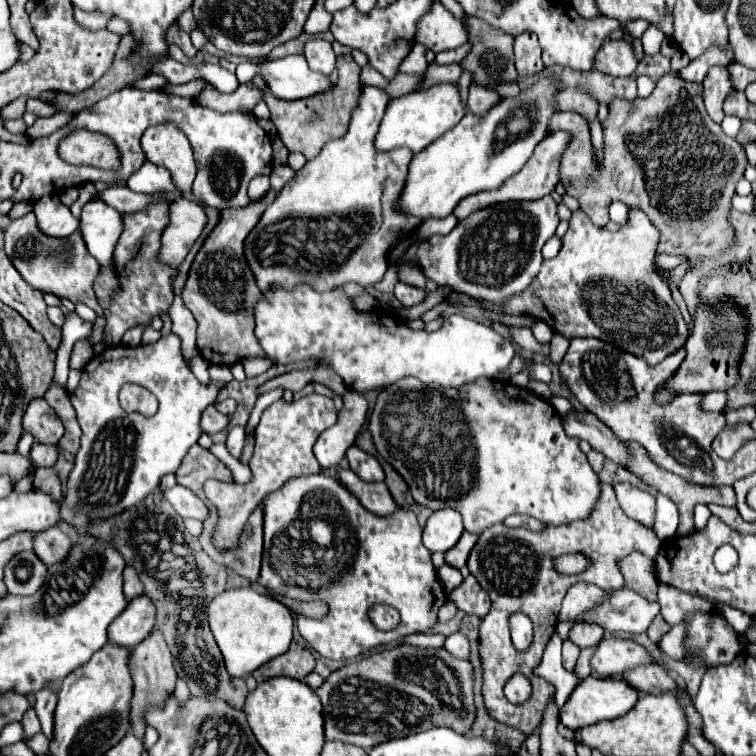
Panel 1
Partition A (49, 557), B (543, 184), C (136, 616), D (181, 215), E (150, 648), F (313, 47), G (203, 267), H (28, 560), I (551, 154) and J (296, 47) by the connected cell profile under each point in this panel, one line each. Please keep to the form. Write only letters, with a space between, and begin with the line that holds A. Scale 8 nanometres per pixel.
A
B I
C
D
E
F
G
H
J

